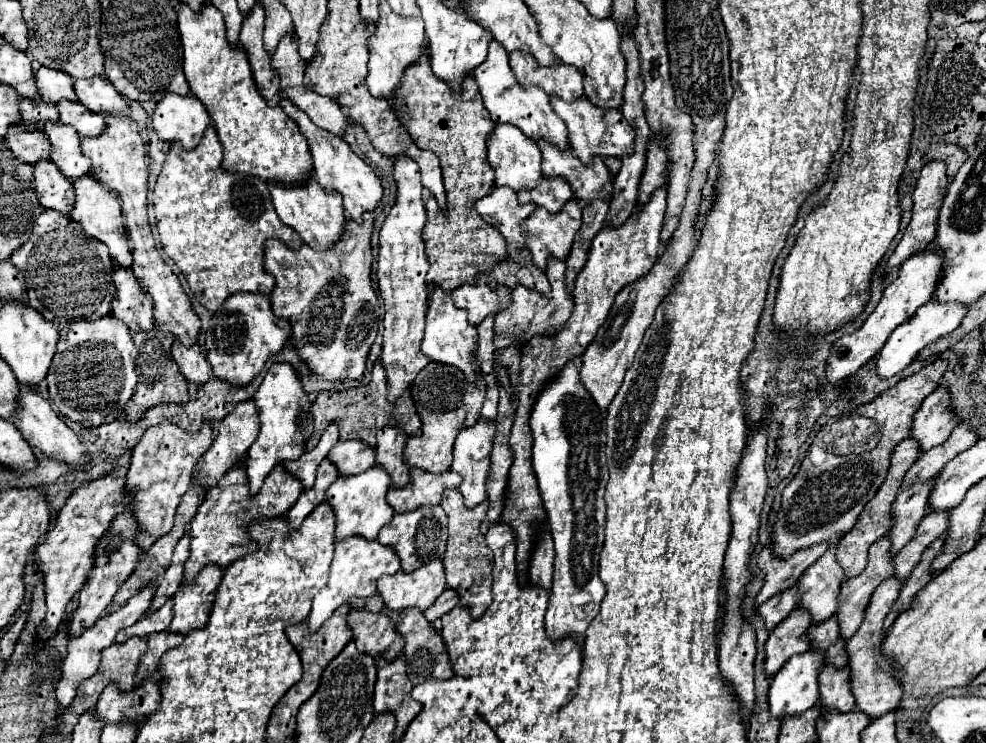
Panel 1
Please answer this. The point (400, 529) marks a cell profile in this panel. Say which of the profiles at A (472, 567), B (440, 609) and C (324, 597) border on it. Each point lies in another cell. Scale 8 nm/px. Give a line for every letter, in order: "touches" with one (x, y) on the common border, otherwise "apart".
A: touches (446, 527)
B: apart
C: touches (393, 551)

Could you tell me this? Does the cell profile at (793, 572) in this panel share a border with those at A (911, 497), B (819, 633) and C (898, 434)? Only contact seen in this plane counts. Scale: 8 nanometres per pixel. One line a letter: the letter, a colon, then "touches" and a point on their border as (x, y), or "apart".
A: apart
B: apart
C: touches (796, 550)

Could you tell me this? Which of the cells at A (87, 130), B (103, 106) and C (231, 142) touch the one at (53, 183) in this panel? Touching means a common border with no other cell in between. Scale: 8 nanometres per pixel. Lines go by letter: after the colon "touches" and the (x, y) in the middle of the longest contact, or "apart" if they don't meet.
A: apart
B: apart
C: apart

